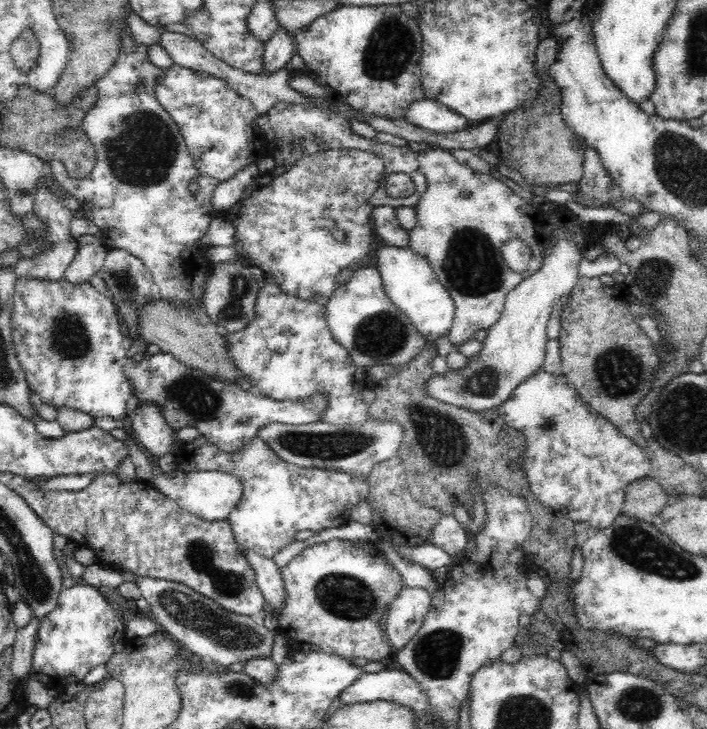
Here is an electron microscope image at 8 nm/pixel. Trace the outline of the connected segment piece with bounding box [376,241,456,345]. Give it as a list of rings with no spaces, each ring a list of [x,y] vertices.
[[[384,241],[378,250],[378,270],[380,271],[384,290],[388,298],[410,320],[422,336],[426,337],[428,345],[442,335],[448,336],[450,327],[454,324],[455,307],[449,291],[438,282],[433,267],[426,257],[416,254],[409,246],[398,248],[387,245]]]

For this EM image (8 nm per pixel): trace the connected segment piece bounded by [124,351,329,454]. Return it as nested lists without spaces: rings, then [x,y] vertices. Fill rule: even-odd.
[[[164,351],[148,355],[139,362],[130,357],[124,361],[124,367],[131,391],[138,402],[154,402],[161,406],[166,424],[172,430],[195,426],[208,442],[230,454],[243,447],[266,424],[315,423],[324,417],[325,410],[329,408],[329,397],[325,391],[300,400],[277,401],[257,394],[252,389],[244,390],[232,381],[222,381],[202,370],[183,365],[173,354]]]

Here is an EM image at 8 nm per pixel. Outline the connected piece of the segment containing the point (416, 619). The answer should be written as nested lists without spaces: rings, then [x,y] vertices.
[[[408,587],[402,589],[400,596],[391,602],[386,633],[394,648],[404,649],[420,630],[431,602],[432,596],[428,590]]]

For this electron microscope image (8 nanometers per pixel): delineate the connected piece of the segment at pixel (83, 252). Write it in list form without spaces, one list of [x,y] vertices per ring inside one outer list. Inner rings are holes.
[[[84,234],[78,237],[78,254],[68,265],[65,279],[72,284],[89,282],[90,278],[102,270],[109,247],[94,235]]]

